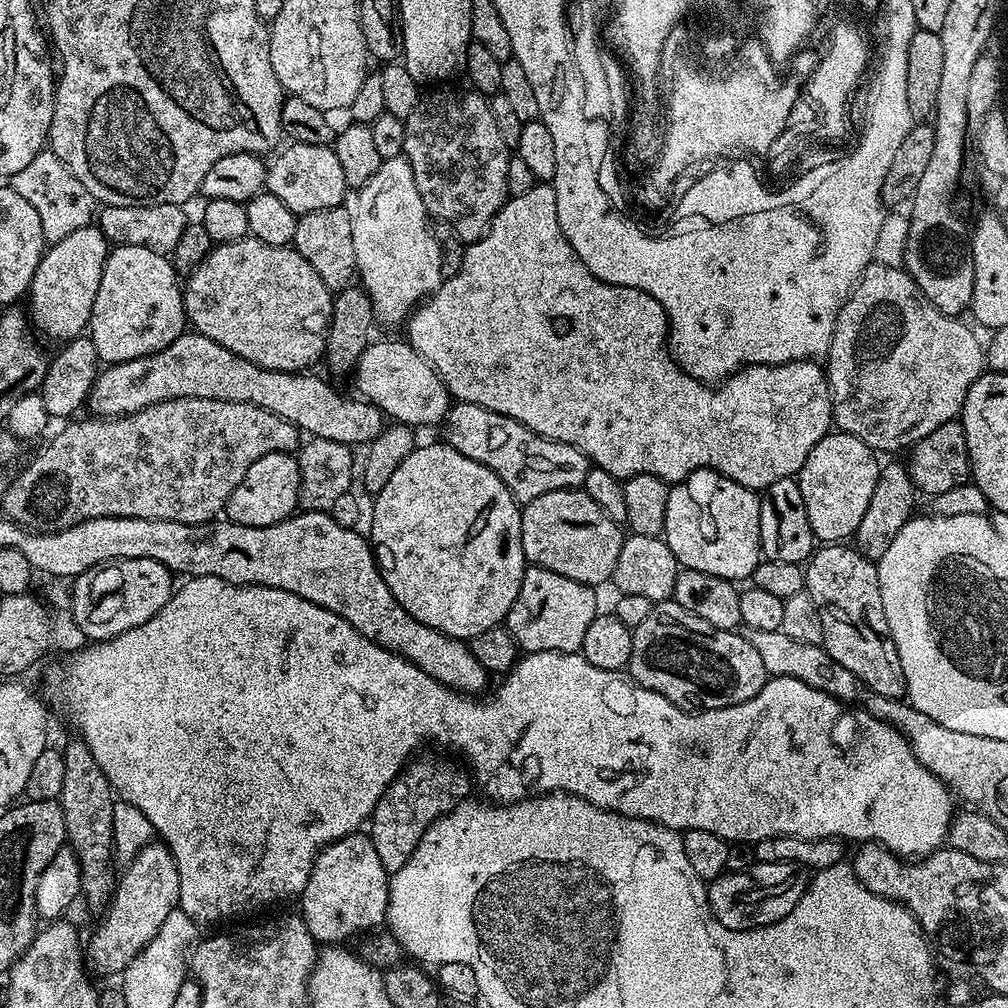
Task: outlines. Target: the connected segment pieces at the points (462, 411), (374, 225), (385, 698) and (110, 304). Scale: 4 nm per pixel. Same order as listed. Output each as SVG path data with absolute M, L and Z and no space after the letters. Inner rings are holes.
M453 403L442 421L443 428L443 443L498 474L498 478L502 478L502 482L518 502L550 494L550 490L580 488L590 467L589 458L582 454L582 450L557 440L548 440L522 426L514 418L486 410L482 406Z
M403 156L381 160L376 173L355 193L356 208L351 209L354 230L354 258L356 276L372 303L372 314L384 324L403 325L418 305L440 289L445 281L442 274L440 243L434 238L432 224L422 194L414 186L414 170Z
M193 576L185 579L183 583L184 585L181 588L179 585L173 591L172 597L166 602L166 606L162 606L162 610L158 610L158 614L154 614L154 618L150 618L150 622L142 622L142 626L134 626L134 630L126 630L126 634L118 634L109 640L97 640L89 643L87 645L89 648L84 648L84 646L77 647L75 652L65 655L63 657L64 665L52 676L52 692L56 695L56 700L60 703L61 710L68 712L73 726L80 731L77 732L79 739L83 740L86 746L90 746L90 754L94 754L94 762L98 762L98 766L102 766L102 774L106 774L113 793L123 803L130 806L138 806L138 810L142 810L142 814L146 814L146 818L150 818L150 826L153 833L163 843L167 844L170 854L174 854L174 862L178 862L178 882L180 883L178 908L184 911L197 926L220 924L223 920L232 920L235 916L244 916L247 912L256 912L259 908L266 907L267 904L276 904L279 900L290 899L291 896L292 899L299 897L310 878L318 853L328 844L333 844L334 841L340 840L343 836L350 836L365 827L366 821L371 817L374 806L378 806L384 791L396 781L396 777L404 771L409 761L419 753L416 751L419 750L420 744L426 743L427 740L437 740L442 747L453 748L454 751L461 752L468 759L469 765L467 764L467 767L474 773L475 787L477 789L481 788L489 796L489 798L487 797L489 801L502 804L517 804L519 800L531 800L533 796L547 796L549 792L568 792L572 796L582 797L599 808L616 812L619 816L637 816L639 820L649 820L667 828L674 828L681 834L690 830L710 830L710 834L718 834L718 838L723 840L750 845L762 842L763 839L770 839L772 836L797 836L800 839L810 840L832 839L841 842L856 840L855 842L882 844L885 848L890 849L894 855L901 858L923 858L929 856L947 841L948 828L952 825L954 815L954 807L952 808L954 792L952 788L939 780L933 772L926 770L926 766L922 766L922 762L918 762L918 758L914 754L908 739L894 726L890 726L886 722L871 716L863 706L849 706L842 700L835 700L830 694L822 694L822 690L814 690L814 686L806 686L806 682L798 682L798 678L771 677L762 686L762 690L758 690L758 694L754 694L754 698L750 698L738 706L689 710L674 706L674 702L662 698L662 694L658 694L654 690L637 684L631 675L625 674L623 671L611 672L610 670L598 670L598 666L590 666L590 662L586 662L586 658L580 652L529 652L517 659L511 672L501 679L504 681L496 689L493 687L487 694L477 698L472 694L455 692L453 688L448 688L442 682L430 678L430 674L418 670L418 666L411 664L405 656L400 656L396 652L391 652L382 646L378 646L361 632L354 630L354 626L350 626L350 622L346 622L338 614L334 614L314 602L306 602L306 598L298 598L298 594L290 594L290 590L274 590L257 584L231 584L222 578L214 578L213 576ZM916 796L932 796L932 801L929 804L923 804L922 801L916 800Z
M146 246L113 247L102 270L102 286L98 286L90 321L90 335L101 361L121 364L154 354L170 346L185 328L182 280L171 259L163 252L146 250Z

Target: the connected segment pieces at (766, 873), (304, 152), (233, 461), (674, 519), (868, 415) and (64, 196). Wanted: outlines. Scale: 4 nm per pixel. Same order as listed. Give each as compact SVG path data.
M755 863L744 872L727 871L708 884L708 901L712 912L730 930L749 932L752 928L765 928L768 924L786 918L798 906L802 894L808 889L809 869L794 864Z
M295 142L287 146L289 148L281 147L271 157L273 160L268 164L266 191L274 194L274 198L279 198L281 202L286 202L286 206L290 206L290 210L297 214L341 207L345 203L344 195L349 195L350 189L346 174L342 174L342 165L338 163L335 147Z
M193 396L158 402L154 406L146 406L142 410L138 410L132 416L91 419L77 419L75 422L65 423L68 425L16 477L14 475L11 477L8 489L2 497L3 515L10 517L16 524L20 524L32 532L57 532L83 520L102 518L103 516L150 518L151 520L182 522L183 524L207 524L208 521L217 519L227 509L230 494L234 494L234 486L238 486L238 482L242 482L242 478L246 478L246 470L250 470L250 466L254 466L254 462L258 462L258 458L266 458L266 454L274 454L275 452L295 453L302 440L302 433L295 424L284 420L278 414L267 412L264 408L246 402L211 400L210 398L194 398Z
M699 468L685 480L673 483L668 490L666 522L662 539L670 546L677 565L690 570L702 570L702 574L714 574L733 582L747 581L762 559L760 551L760 496L753 489L742 486L715 472L713 468Z
M869 264L838 314L828 347L826 375L835 427L862 438L877 454L903 453L930 430L957 419L970 386L986 371L985 345L962 321L934 307L903 267Z
M45 148L33 161L10 178L10 187L37 211L42 223L45 243L56 243L74 230L87 227L94 218L96 201L62 161Z

